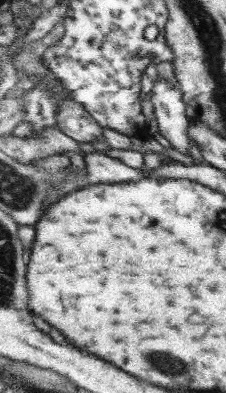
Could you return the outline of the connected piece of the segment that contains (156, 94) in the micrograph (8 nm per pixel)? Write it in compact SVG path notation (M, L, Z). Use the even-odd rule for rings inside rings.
M157 76L157 83L153 87L151 103L157 119L158 131L176 151L195 156L195 147L188 128L191 120L188 118L188 107L184 102L184 93L174 88L174 83Z

